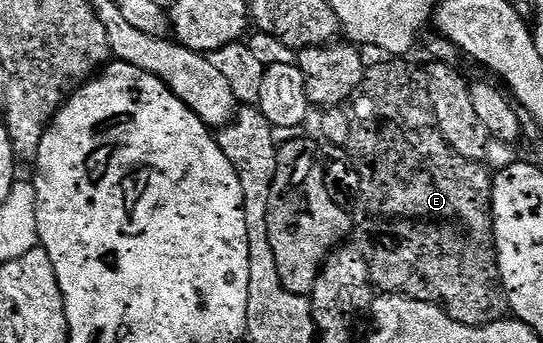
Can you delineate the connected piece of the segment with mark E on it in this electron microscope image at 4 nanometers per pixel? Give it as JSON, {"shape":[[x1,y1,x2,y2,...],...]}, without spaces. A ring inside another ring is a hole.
{"shape":[[407,59,384,61,387,61,384,65,375,65,372,69,370,66,364,72,363,82,355,88,355,93,350,99,351,134,346,146,355,172,359,175,359,192,353,206,353,241,358,245,361,255,365,255,371,284,383,295,408,297,414,301,429,303,441,310,449,319,462,325,488,325,494,321,502,321,508,316,509,310,507,296,503,290,503,280,499,274,499,256,495,250,495,222,491,220,492,174,480,162,470,161,457,155,457,151,453,151,453,147,449,147,449,143,441,135,431,110,431,96,427,90,427,78,424,70,410,65]]}

